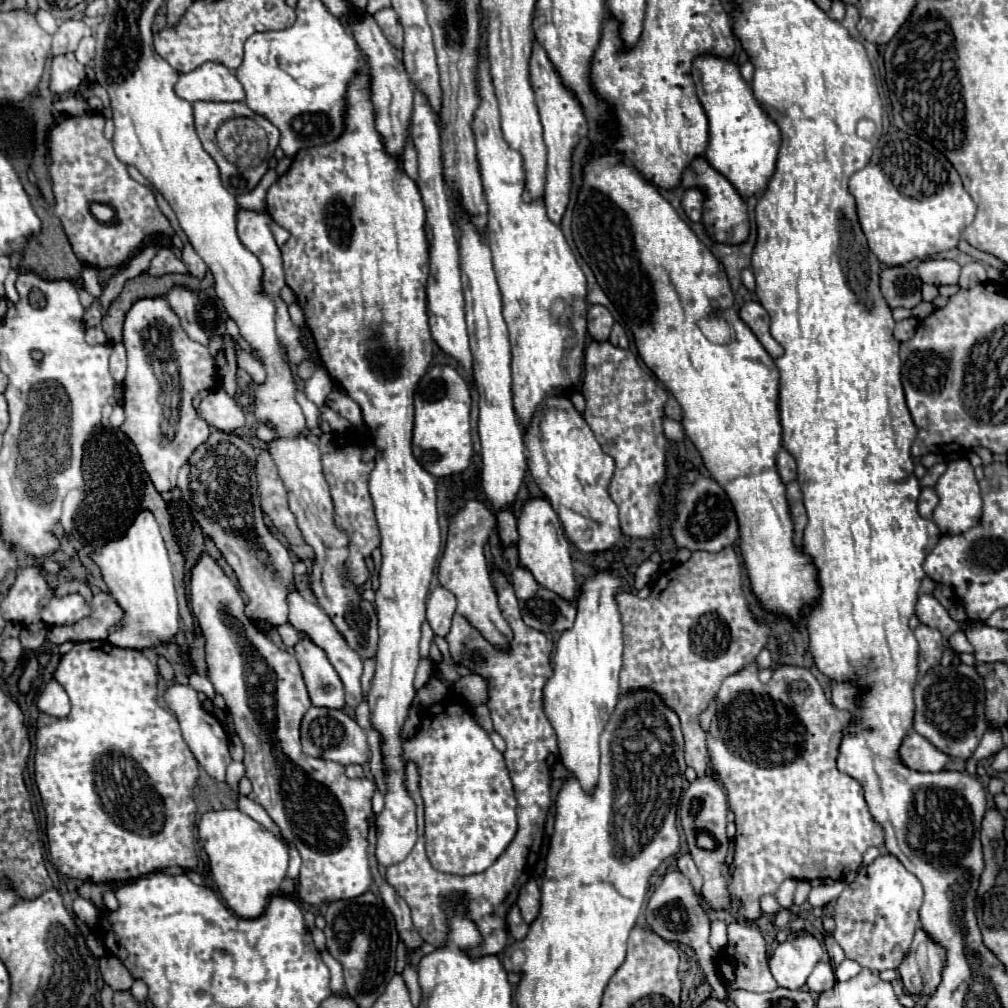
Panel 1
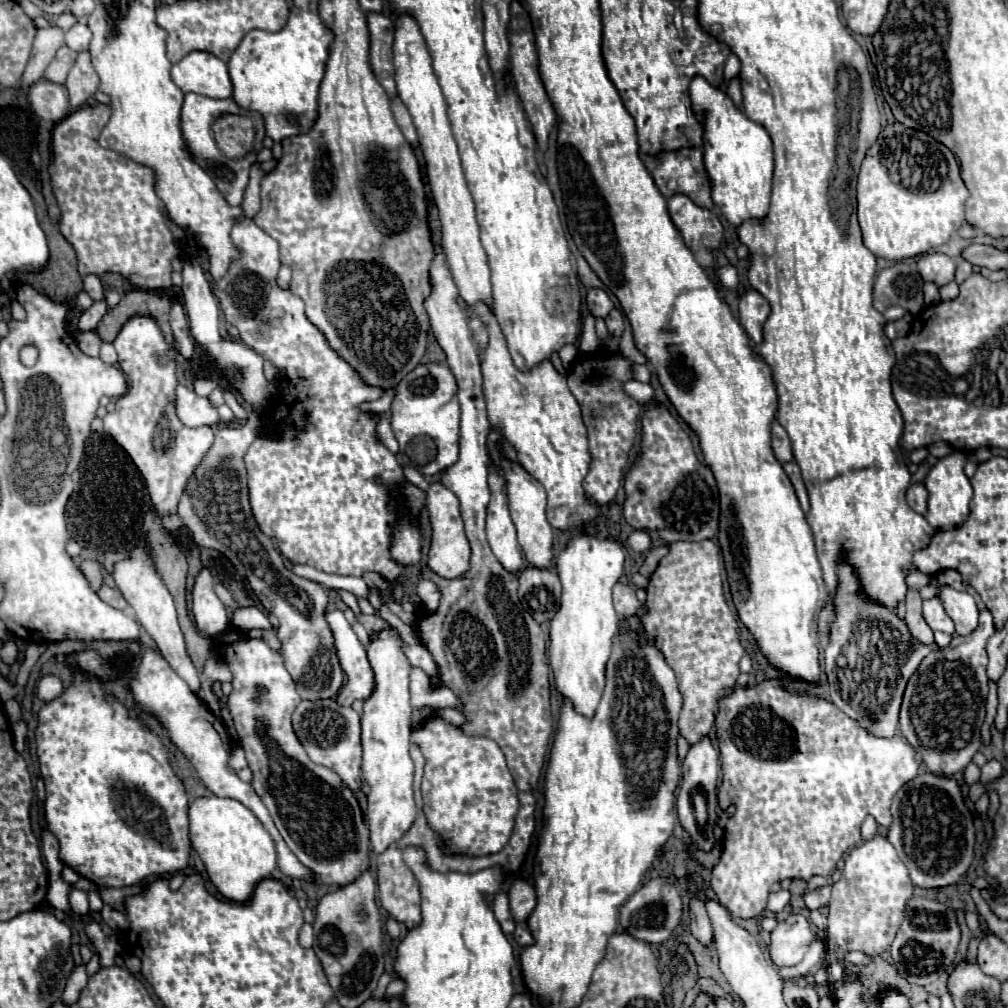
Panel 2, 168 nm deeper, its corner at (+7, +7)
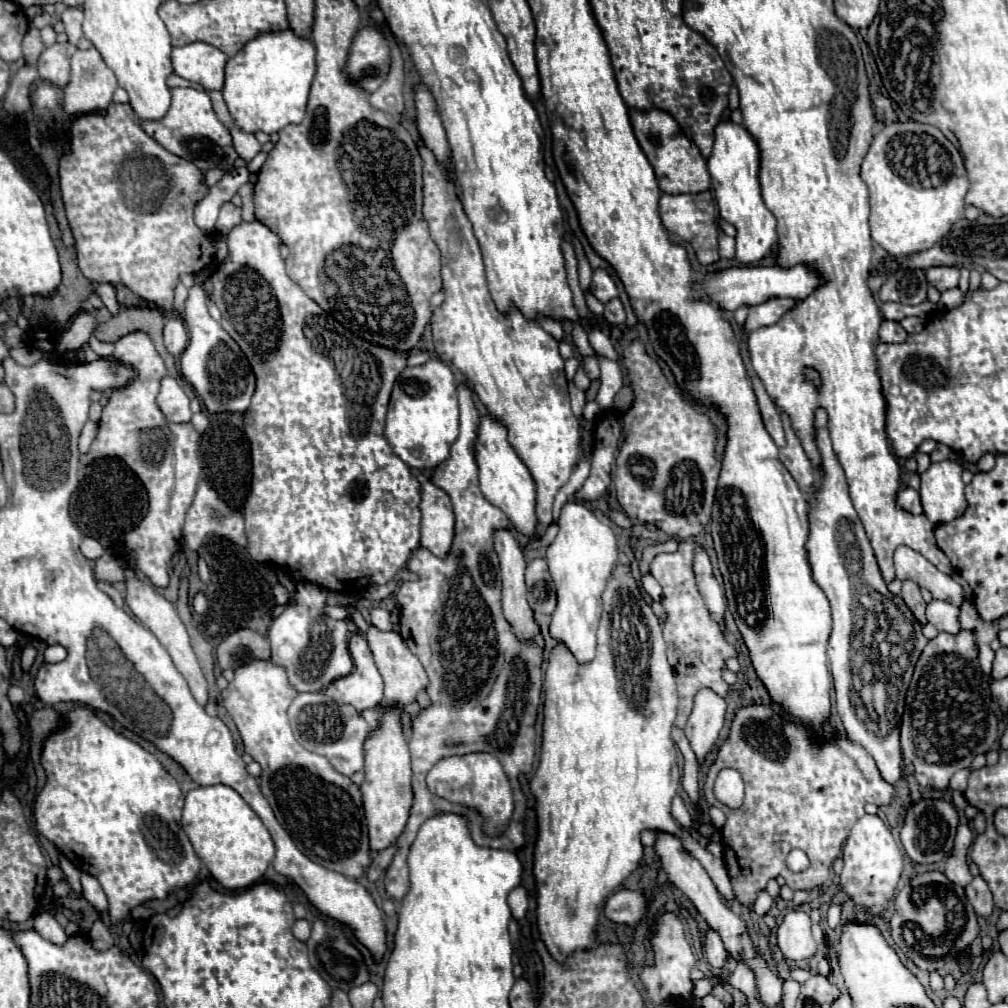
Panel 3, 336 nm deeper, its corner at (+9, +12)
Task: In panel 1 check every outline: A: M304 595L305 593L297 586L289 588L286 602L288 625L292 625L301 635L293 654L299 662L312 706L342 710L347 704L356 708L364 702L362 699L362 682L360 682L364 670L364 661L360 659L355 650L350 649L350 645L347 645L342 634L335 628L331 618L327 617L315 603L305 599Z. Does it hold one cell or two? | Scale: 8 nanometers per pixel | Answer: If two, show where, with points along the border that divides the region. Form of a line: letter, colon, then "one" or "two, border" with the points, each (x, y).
A: two, border (301, 637), (310, 640), (323, 651), (342, 682), (346, 703)

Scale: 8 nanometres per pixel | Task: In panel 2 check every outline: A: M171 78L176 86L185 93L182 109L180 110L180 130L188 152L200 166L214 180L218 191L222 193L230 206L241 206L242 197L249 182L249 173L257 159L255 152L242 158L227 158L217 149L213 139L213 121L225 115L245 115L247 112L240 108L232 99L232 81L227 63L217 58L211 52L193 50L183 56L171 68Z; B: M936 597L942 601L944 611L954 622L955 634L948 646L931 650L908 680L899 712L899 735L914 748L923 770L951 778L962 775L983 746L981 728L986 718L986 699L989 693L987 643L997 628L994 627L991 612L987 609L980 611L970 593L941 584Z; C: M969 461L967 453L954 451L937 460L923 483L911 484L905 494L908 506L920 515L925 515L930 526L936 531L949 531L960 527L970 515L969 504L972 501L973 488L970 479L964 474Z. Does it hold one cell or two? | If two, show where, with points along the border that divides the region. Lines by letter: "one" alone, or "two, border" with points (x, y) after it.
A: two, border (185, 93), (194, 91), (210, 97), (231, 97)
B: two, border (979, 610), (975, 628), (967, 634), (955, 634)
C: two, border (923, 483), (927, 491), (925, 515)

